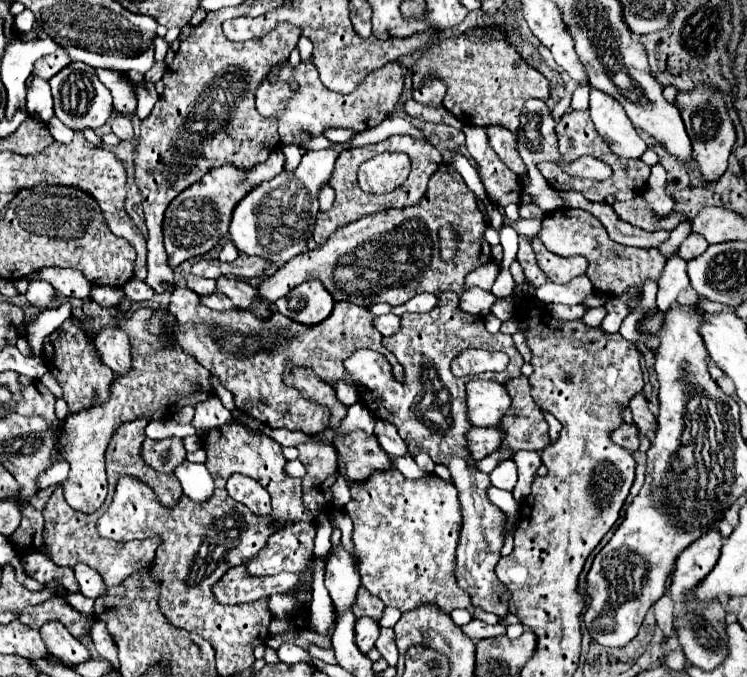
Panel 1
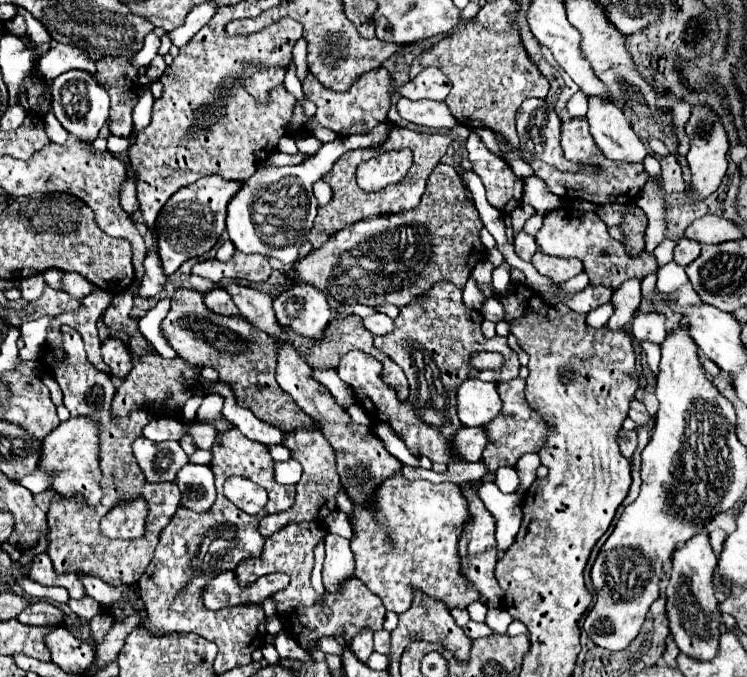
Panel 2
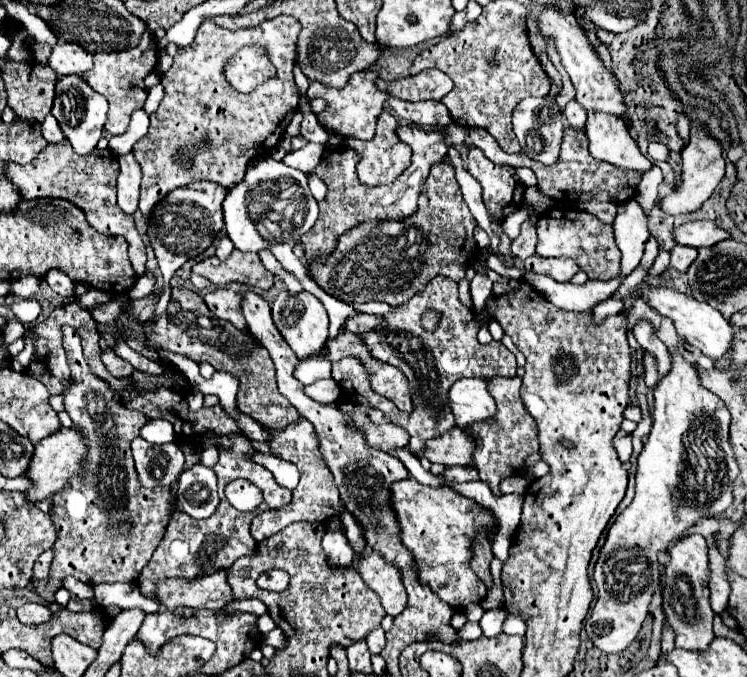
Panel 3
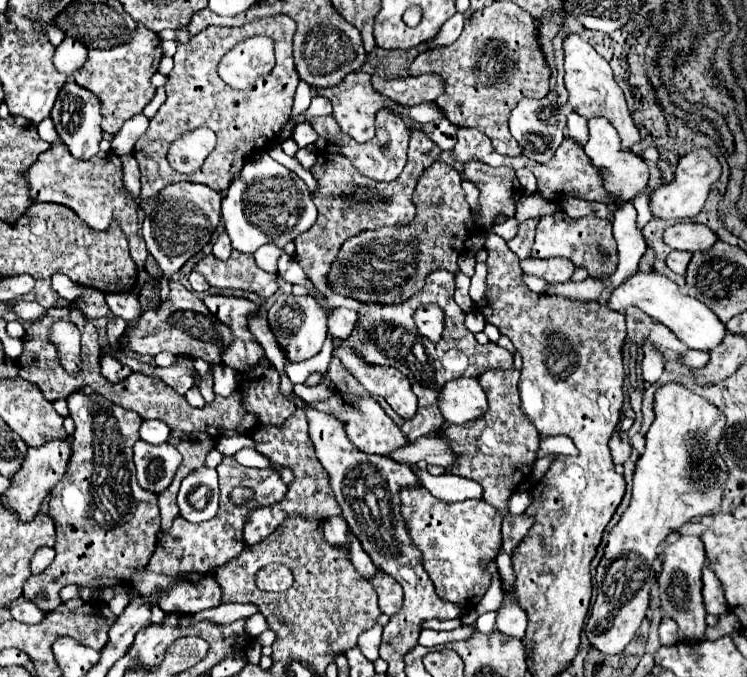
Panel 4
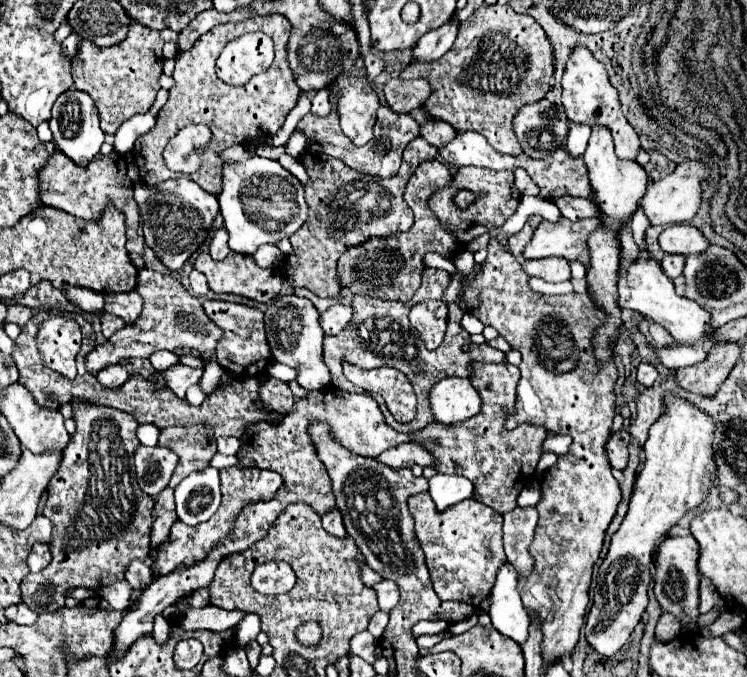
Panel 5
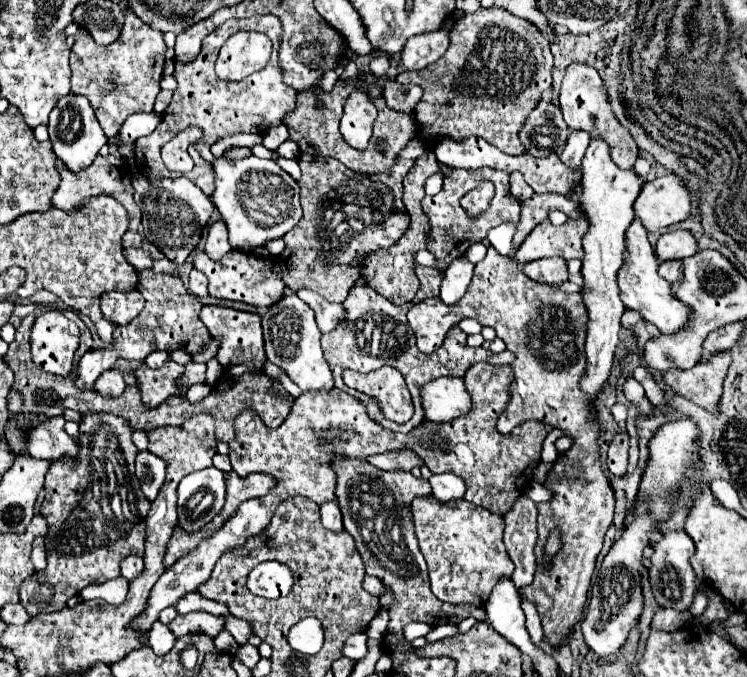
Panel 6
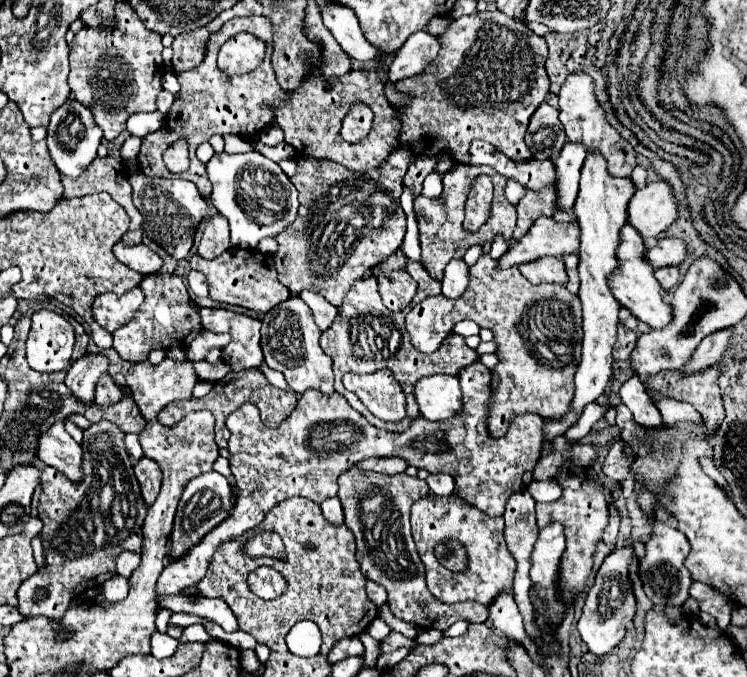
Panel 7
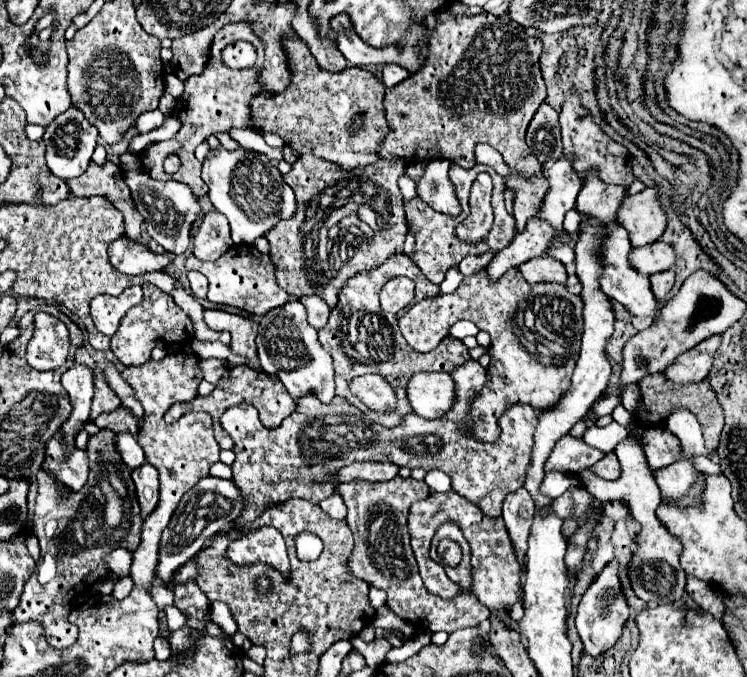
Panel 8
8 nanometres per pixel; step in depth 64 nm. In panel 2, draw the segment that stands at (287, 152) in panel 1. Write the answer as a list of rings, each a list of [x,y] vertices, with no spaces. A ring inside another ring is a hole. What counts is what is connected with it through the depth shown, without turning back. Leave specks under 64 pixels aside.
[[[285,134],[278,142],[277,149],[280,152],[294,155],[298,152],[298,148],[295,143],[295,138],[292,135]]]

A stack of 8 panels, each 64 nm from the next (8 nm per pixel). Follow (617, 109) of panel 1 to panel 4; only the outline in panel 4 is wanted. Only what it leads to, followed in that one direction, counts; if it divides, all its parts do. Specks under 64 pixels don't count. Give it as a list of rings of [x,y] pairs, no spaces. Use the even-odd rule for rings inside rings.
[[[592,118],[588,122],[588,128],[590,128],[590,140],[584,146],[584,152],[590,158],[592,166],[596,166],[596,170],[602,172],[602,176],[604,176],[602,184],[606,188],[606,194],[612,200],[612,206],[618,210],[626,202],[632,202],[636,198],[636,194],[640,194],[646,188],[646,184],[648,184],[648,166],[634,152],[620,150],[618,132],[614,130],[614,126],[608,120],[604,120],[604,118]]]

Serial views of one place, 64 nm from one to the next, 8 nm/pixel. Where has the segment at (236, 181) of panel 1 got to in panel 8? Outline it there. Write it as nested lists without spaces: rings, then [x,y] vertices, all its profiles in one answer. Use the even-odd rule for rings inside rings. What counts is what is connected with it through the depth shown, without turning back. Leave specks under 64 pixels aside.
[[[136,170],[136,172],[126,172],[124,182],[128,184],[132,198],[136,202],[138,212],[144,216],[146,222],[146,230],[148,234],[166,250],[172,252],[176,256],[182,256],[190,244],[190,228],[194,224],[194,220],[200,214],[200,206],[196,196],[192,194],[192,190],[182,184],[182,182],[160,182],[160,180],[152,180],[146,172]]]

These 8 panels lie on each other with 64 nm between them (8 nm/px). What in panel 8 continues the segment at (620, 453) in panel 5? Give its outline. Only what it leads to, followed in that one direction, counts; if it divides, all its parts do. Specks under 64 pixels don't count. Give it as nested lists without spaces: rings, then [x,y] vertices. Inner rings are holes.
[[[614,452],[606,454],[598,464],[594,464],[590,468],[596,476],[604,478],[604,480],[618,480],[620,478],[620,464],[618,464],[618,458]]]

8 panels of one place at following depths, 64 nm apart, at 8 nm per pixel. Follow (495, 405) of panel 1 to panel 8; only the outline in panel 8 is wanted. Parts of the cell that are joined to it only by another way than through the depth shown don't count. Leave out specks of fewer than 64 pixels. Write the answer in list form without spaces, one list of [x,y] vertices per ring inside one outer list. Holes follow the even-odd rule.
[[[416,372],[416,376],[408,380],[406,392],[414,414],[434,420],[452,408],[454,380],[446,372]]]

